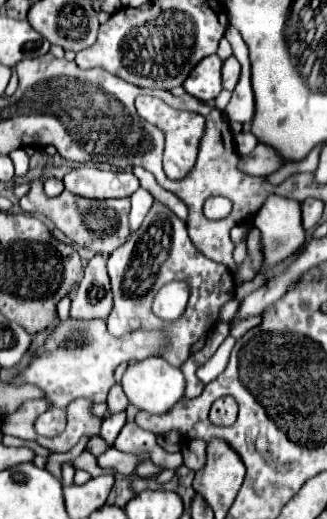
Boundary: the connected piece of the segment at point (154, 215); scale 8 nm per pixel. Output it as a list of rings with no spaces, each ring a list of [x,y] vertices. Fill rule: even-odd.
[[[157,200],[147,212],[141,228],[137,228],[137,232],[133,232],[121,248],[113,250],[113,254],[107,260],[107,270],[109,270],[113,302],[115,302],[113,312],[107,318],[109,334],[119,338],[139,328],[165,330],[169,334],[171,344],[159,356],[169,360],[169,364],[183,364],[187,360],[191,344],[195,344],[207,332],[207,328],[211,328],[217,322],[219,308],[227,300],[231,300],[235,292],[233,274],[229,272],[229,268],[199,254],[199,250],[193,246],[193,242],[187,236],[185,222],[173,216],[173,212],[165,208],[165,204],[157,204]],[[171,280],[187,282],[191,288],[191,298],[185,314],[179,320],[165,322],[155,318],[151,312],[151,302],[155,294],[151,290],[157,290],[159,286]]]

